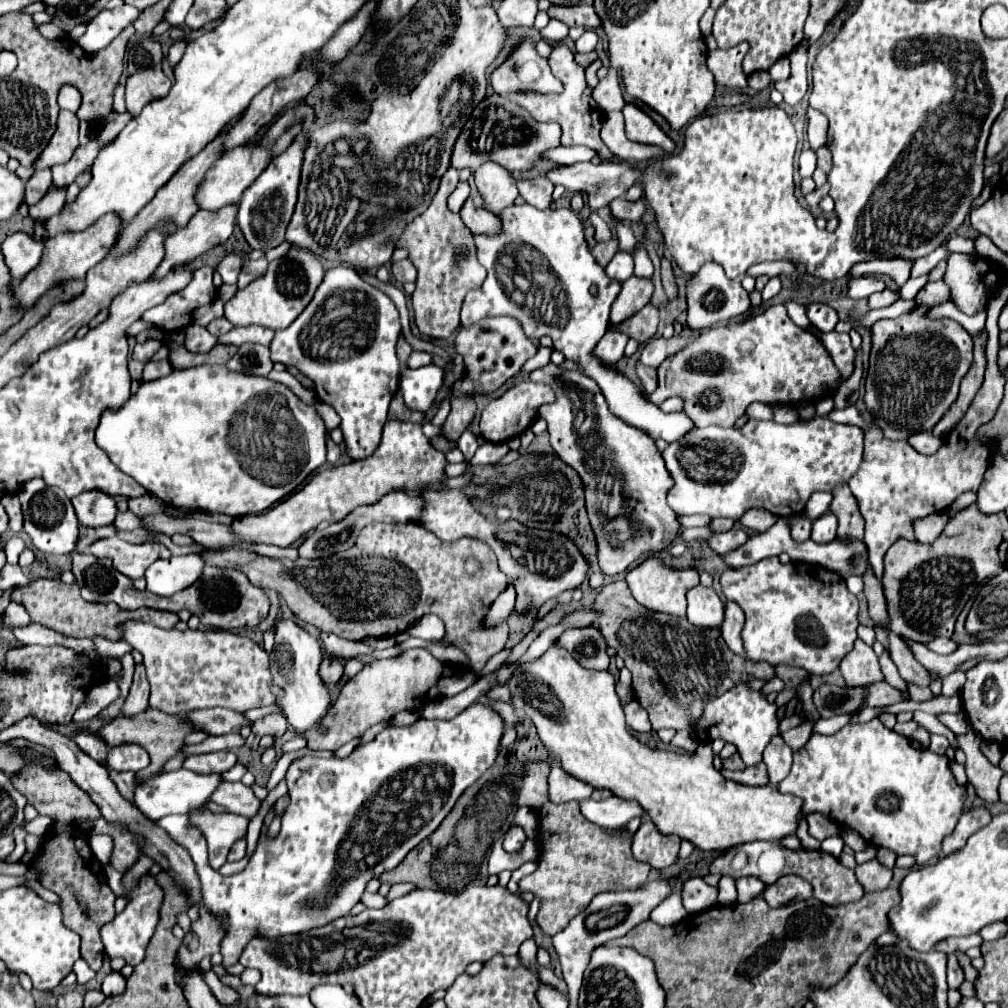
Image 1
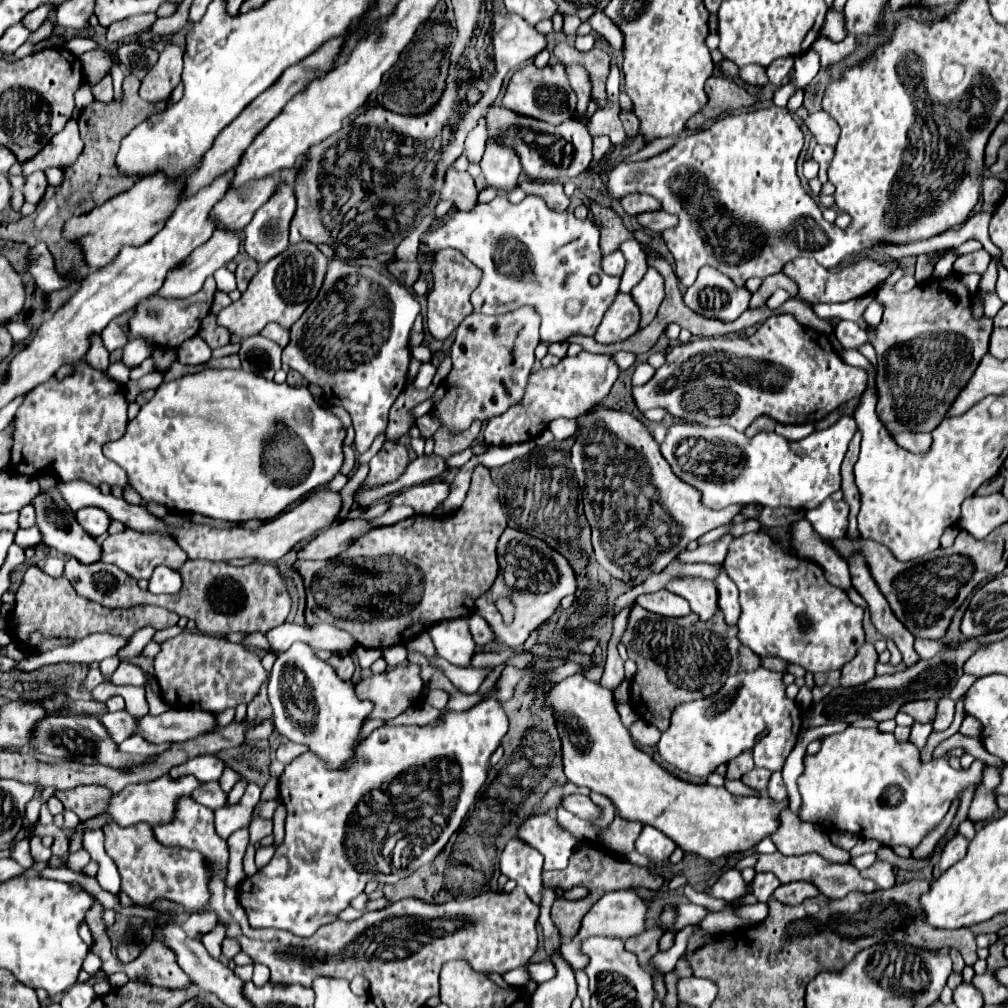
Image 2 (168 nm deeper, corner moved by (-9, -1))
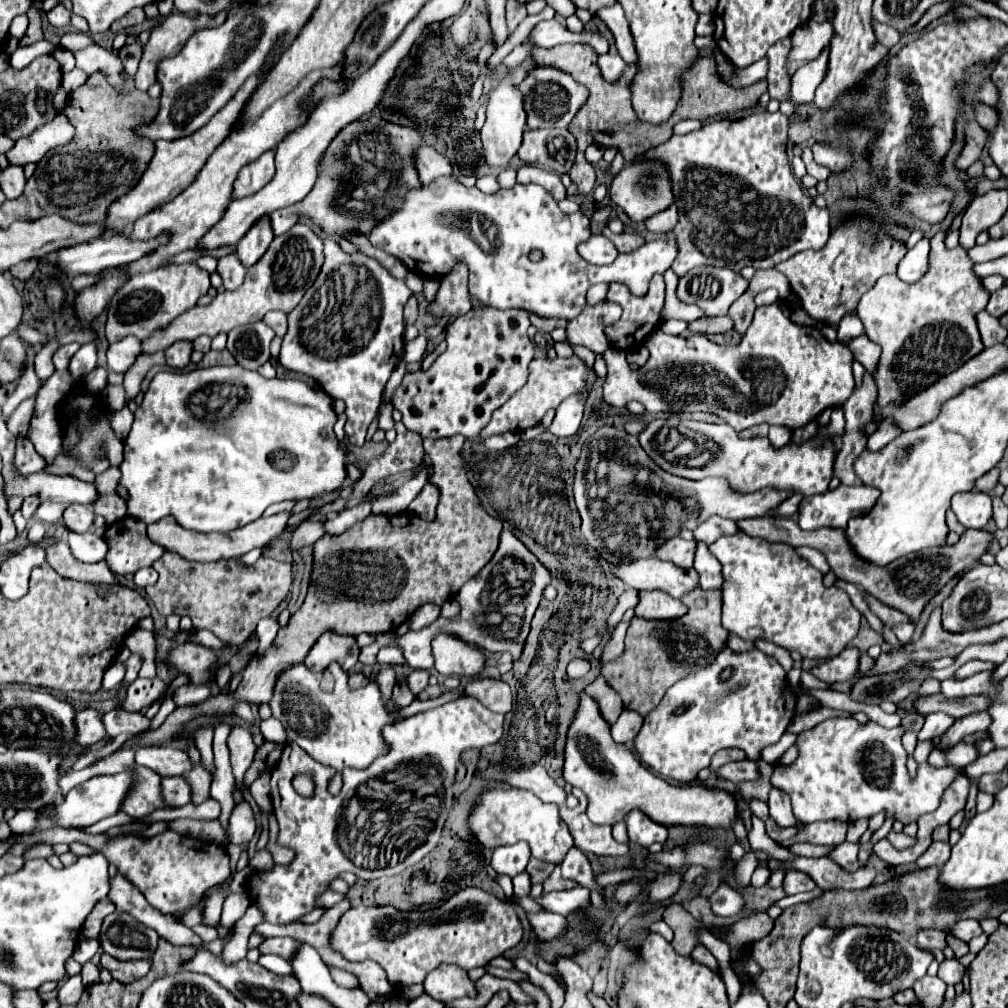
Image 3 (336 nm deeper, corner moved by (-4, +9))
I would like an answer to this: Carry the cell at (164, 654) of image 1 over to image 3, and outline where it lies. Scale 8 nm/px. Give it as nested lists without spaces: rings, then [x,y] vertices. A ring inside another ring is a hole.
[[[185,642],[185,644],[177,646],[177,648],[173,648],[167,658],[169,658],[169,664],[173,668],[177,668],[179,672],[183,672],[183,674],[187,674],[191,678],[191,684],[207,684],[209,676],[213,676],[213,672],[209,672],[209,668],[215,664],[215,652],[211,648],[207,648],[207,646]]]

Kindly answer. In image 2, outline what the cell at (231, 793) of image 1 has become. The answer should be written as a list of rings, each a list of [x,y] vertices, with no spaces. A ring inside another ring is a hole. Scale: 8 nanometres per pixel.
[[[206,782],[202,784],[194,794],[192,798],[212,810],[220,808],[220,806],[226,806],[228,804],[228,794],[220,788],[220,782]]]

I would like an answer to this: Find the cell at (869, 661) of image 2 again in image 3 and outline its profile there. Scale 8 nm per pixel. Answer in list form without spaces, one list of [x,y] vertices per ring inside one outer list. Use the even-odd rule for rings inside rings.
[[[845,648],[839,656],[829,658],[817,666],[813,666],[809,672],[823,680],[825,684],[835,684],[835,682],[847,682],[853,680],[855,672],[859,668],[859,650],[857,648]]]

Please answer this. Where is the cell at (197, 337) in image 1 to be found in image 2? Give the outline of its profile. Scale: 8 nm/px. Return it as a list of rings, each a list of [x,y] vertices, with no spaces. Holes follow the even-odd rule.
[[[192,336],[192,340],[186,340],[178,348],[178,360],[182,364],[204,364],[210,360],[210,356],[212,348],[200,336]]]

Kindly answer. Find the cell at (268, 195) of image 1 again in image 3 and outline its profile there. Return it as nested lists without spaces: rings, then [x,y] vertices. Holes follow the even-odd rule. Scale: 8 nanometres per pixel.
[[[263,218],[241,238],[241,242],[237,244],[235,256],[243,262],[243,266],[249,268],[267,252],[271,240],[273,240],[273,234],[269,226],[269,218]]]

